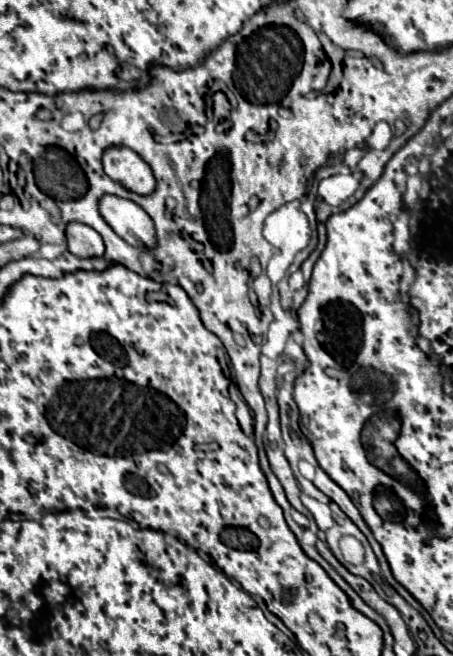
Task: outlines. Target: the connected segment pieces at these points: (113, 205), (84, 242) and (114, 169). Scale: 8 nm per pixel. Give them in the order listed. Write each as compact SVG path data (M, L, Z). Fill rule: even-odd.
M106 194L100 198L100 214L128 244L152 246L156 236L154 222L136 202Z
M70 222L66 226L66 244L68 250L78 258L92 258L104 254L104 242L100 234L80 222Z
M110 146L102 156L104 172L136 194L150 194L154 190L154 174L150 166L126 146Z

